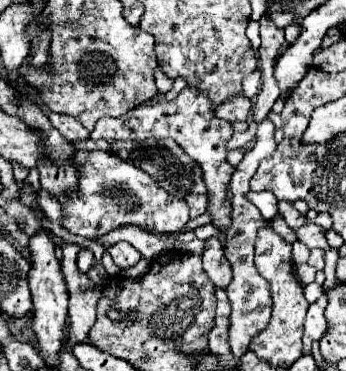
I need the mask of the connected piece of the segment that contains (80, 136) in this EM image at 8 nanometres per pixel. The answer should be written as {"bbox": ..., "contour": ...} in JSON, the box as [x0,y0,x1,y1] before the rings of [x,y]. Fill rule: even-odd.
{"bbox":[47,113,89,143],"contour":[[[49,113],[47,117],[49,117],[51,125],[53,125],[55,129],[59,129],[59,133],[61,133],[65,139],[69,139],[71,143],[75,143],[75,141],[87,141],[87,139],[89,139],[89,131],[85,131],[83,125],[81,125],[79,121],[75,121],[73,117],[69,117],[69,115],[59,115],[59,113]]]}

